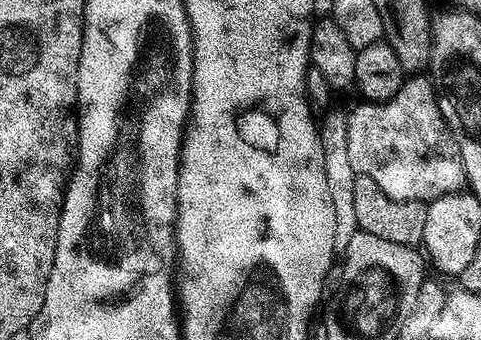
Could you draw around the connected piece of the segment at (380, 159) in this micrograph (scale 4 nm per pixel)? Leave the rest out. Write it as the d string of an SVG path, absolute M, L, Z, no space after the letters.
M415 73L404 78L401 89L395 95L382 101L359 101L347 115L349 125L349 162L356 175L373 177L389 197L399 201L421 201L427 203L442 195L452 195L464 186L463 162L455 138L447 130L441 109L435 100L435 91L430 78L423 73Z

